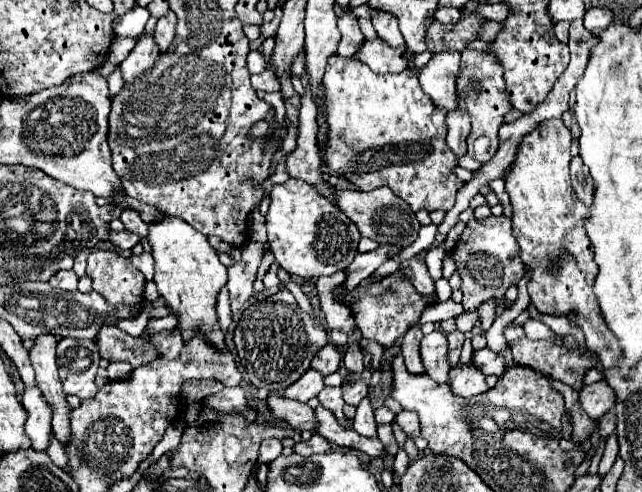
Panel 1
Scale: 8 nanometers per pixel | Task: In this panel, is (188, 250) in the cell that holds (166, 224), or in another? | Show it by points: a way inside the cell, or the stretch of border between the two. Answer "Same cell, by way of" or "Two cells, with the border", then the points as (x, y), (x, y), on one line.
Same cell, by way of (179, 237)

